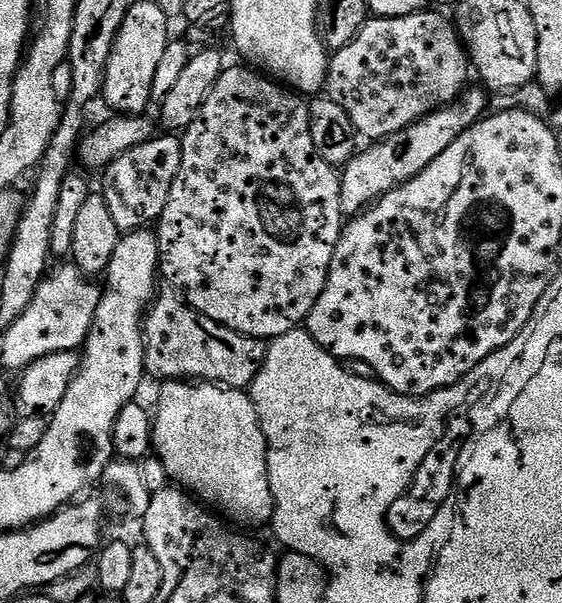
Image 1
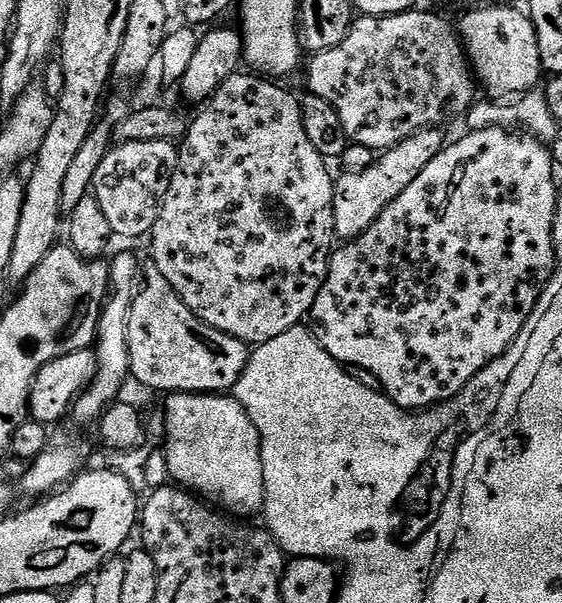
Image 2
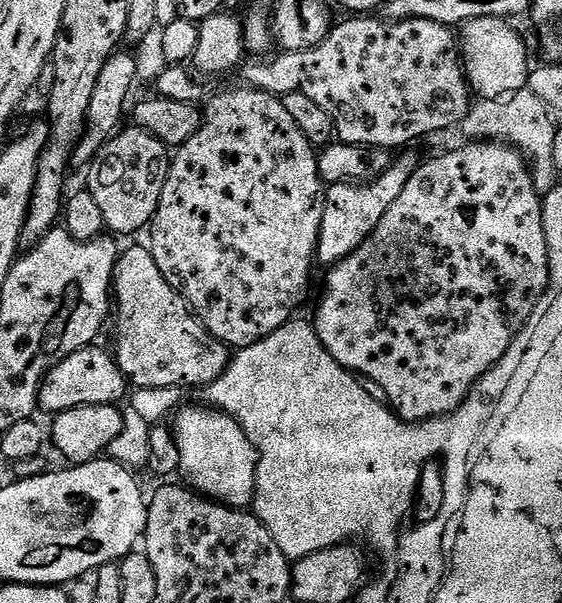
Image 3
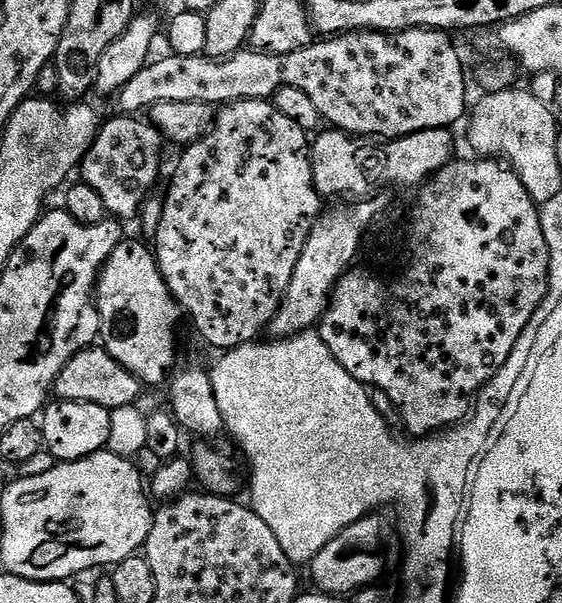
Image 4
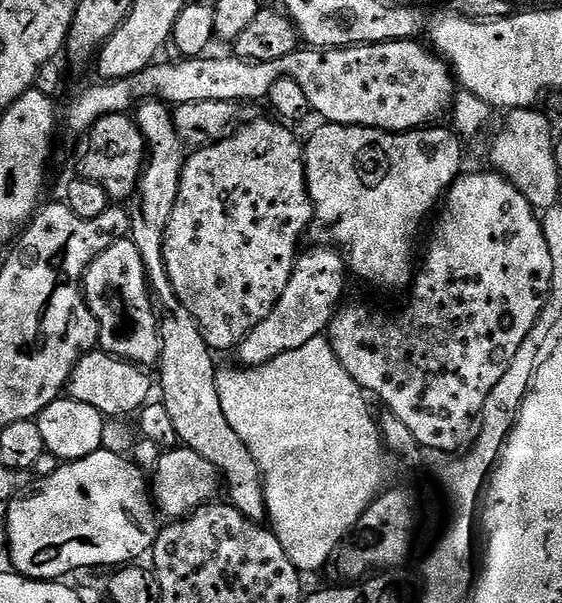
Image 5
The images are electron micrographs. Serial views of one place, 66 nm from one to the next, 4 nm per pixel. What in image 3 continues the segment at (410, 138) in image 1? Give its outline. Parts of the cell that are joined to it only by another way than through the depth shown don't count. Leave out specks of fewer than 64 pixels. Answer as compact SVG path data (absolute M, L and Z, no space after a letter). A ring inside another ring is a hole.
M404 156L401 160L393 159L376 180L328 184L324 193L322 230L316 247L316 260L324 263L324 266L331 266L358 250L358 246L370 238L374 226L382 222L382 214L386 214L386 210L390 210L390 206L394 206L394 202L402 195L402 190L406 190L406 182L410 182L417 167L418 160Z

